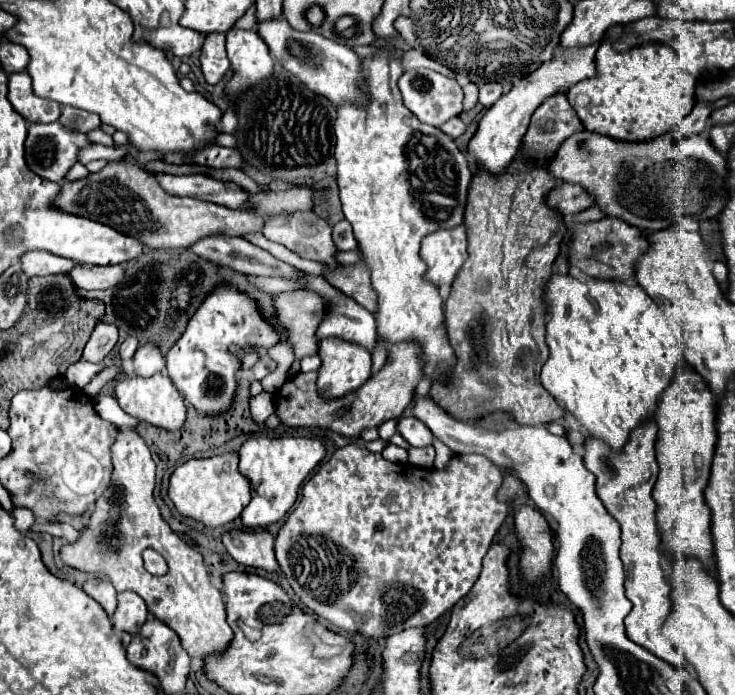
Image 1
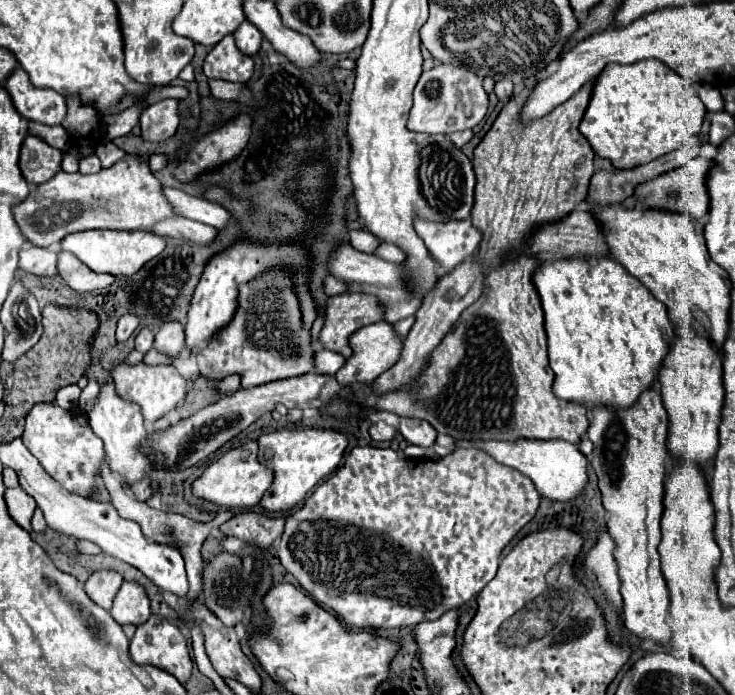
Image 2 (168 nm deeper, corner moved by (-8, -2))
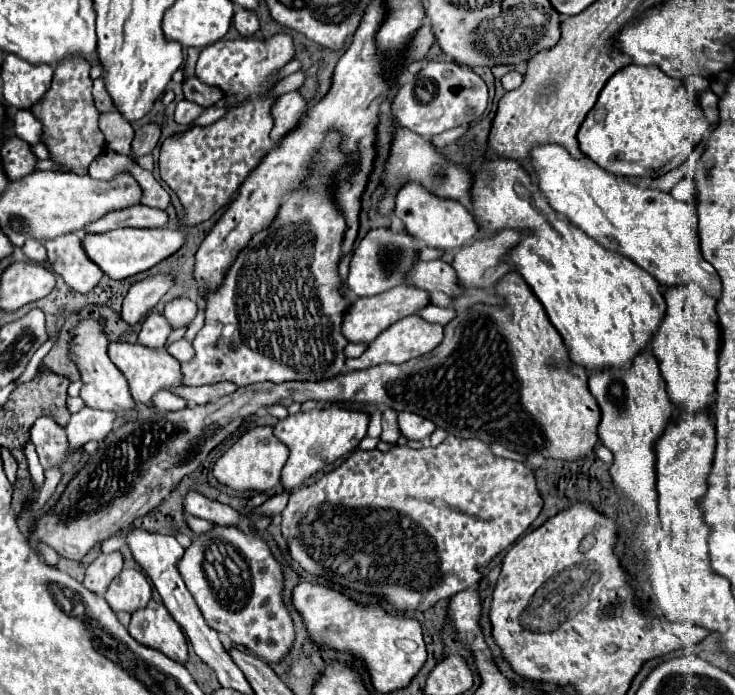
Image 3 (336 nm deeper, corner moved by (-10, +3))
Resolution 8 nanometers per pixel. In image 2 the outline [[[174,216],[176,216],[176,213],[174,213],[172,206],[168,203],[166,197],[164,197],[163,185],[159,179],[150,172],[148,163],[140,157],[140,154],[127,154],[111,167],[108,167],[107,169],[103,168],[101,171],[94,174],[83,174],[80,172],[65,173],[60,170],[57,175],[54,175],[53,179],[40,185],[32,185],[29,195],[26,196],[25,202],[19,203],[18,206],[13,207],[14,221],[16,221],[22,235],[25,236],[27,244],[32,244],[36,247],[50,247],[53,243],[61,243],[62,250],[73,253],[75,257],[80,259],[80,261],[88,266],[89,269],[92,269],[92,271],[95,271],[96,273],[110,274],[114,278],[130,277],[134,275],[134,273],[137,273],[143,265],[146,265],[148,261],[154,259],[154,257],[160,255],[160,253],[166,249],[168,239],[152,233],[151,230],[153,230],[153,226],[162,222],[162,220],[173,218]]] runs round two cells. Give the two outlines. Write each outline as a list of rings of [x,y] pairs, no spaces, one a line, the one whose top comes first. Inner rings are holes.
[[[127,154],[98,173],[58,171],[53,179],[31,186],[25,202],[13,207],[14,221],[27,244],[50,247],[67,235],[91,230],[151,231],[153,226],[176,213],[163,194],[163,185],[150,172],[140,154]]]
[[[91,230],[67,235],[61,241],[61,248],[73,253],[84,265],[96,273],[122,278],[134,275],[148,261],[160,255],[166,249],[167,240],[151,231]]]

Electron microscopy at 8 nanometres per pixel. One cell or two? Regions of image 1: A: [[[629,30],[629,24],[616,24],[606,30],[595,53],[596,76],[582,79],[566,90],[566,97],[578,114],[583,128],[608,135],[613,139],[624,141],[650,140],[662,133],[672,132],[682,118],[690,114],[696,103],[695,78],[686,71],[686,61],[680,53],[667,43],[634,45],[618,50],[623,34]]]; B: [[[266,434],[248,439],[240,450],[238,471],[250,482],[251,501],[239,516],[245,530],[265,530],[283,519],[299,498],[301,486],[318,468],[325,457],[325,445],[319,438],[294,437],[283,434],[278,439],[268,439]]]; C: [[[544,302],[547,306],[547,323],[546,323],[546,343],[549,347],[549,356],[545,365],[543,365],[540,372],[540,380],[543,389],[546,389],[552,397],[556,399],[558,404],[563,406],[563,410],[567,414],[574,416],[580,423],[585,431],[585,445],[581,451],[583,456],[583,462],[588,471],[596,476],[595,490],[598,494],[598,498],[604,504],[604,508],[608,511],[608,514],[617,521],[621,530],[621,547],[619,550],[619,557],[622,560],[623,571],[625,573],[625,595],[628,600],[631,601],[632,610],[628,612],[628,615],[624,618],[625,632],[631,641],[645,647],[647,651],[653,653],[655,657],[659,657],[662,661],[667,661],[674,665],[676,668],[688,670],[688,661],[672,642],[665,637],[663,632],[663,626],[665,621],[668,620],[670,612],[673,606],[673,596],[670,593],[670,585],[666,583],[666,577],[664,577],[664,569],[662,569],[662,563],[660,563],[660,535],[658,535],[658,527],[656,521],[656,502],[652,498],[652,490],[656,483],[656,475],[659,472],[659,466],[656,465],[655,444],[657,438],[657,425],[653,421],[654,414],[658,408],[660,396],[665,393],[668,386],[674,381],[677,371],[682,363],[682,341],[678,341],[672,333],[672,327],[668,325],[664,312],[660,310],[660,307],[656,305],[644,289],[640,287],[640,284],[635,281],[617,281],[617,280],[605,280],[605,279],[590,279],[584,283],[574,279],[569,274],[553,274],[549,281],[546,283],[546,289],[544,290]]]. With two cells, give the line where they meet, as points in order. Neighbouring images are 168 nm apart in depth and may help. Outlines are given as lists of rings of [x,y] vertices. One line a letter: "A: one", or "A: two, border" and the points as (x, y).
A: one
B: one
C: two, border (652, 420), (636, 426), (617, 452), (601, 440), (586, 437)

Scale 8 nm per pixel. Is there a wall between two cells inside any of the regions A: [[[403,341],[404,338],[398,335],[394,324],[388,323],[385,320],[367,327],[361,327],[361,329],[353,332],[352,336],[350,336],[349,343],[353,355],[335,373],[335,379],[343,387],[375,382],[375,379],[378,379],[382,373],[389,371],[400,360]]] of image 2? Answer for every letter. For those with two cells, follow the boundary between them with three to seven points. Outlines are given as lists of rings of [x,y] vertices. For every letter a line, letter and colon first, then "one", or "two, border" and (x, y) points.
A: one

